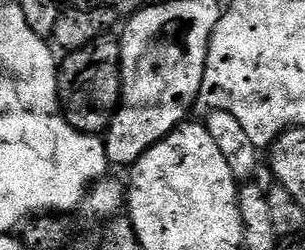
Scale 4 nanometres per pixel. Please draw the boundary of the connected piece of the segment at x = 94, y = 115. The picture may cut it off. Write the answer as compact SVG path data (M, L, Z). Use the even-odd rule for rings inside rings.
M110 36L98 38L96 42L85 44L85 48L70 51L62 59L59 71L59 104L62 107L63 119L75 130L83 134L102 135L111 124L111 116L119 109L123 96L123 68L119 65L120 43Z

